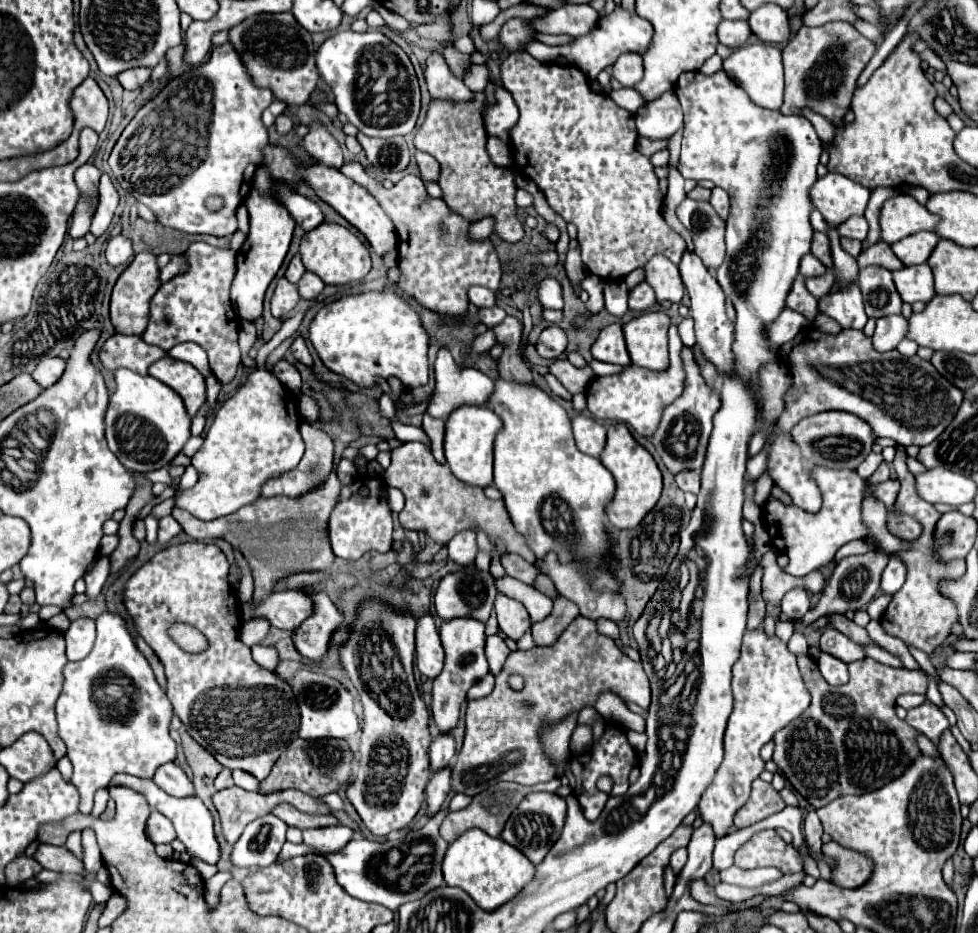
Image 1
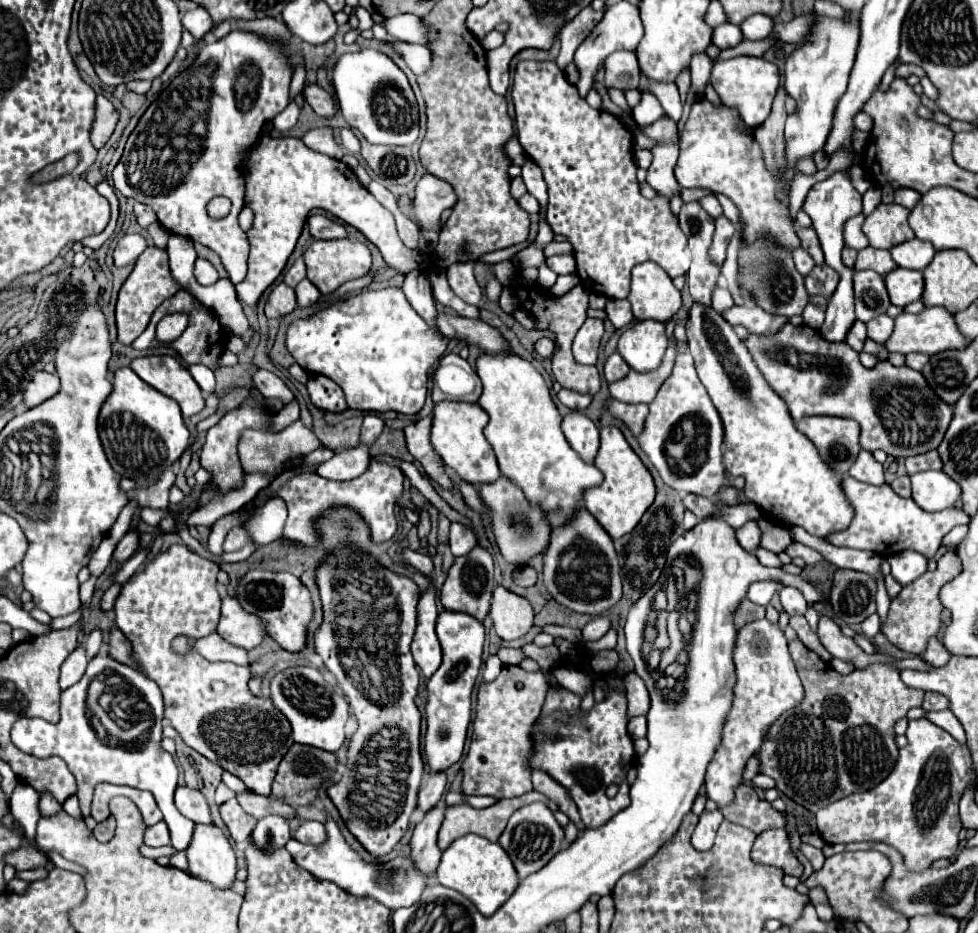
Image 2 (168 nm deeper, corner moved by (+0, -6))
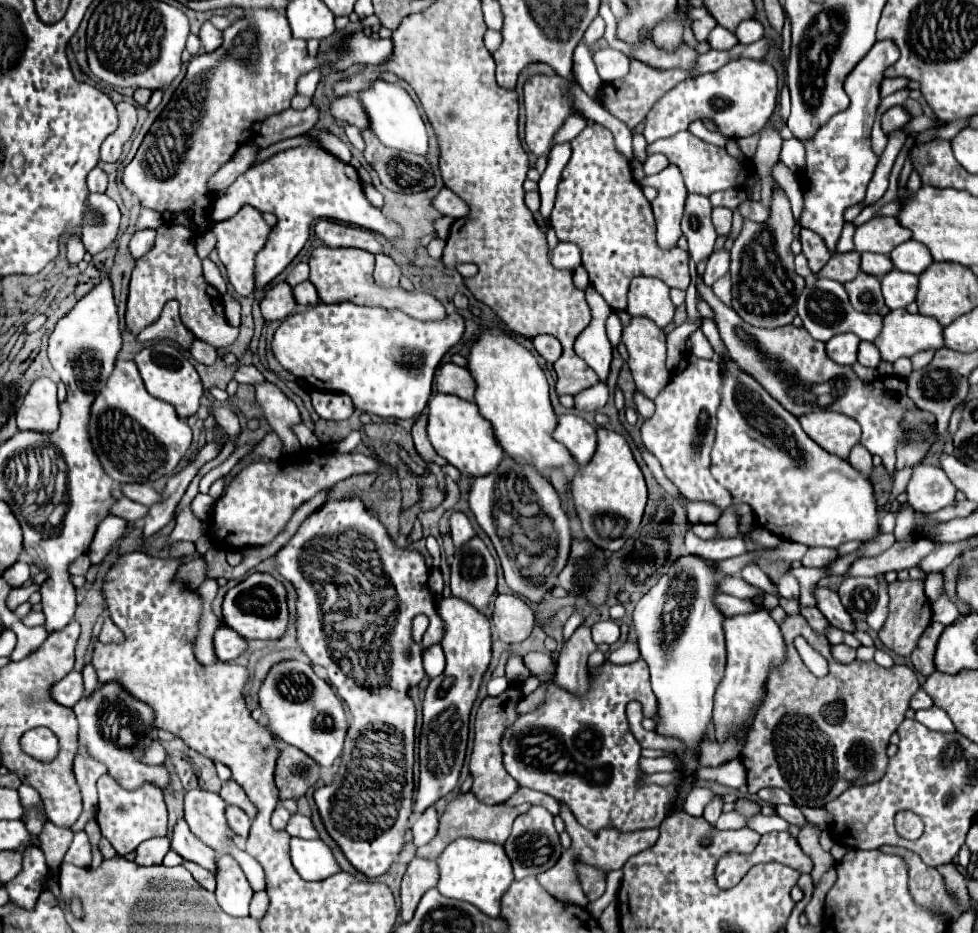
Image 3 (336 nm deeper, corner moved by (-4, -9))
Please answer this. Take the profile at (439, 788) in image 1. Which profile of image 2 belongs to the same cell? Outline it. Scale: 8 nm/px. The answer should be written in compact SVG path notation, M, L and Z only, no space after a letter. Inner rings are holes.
M440 803L440 807L430 809L430 813L426 813L424 819L414 827L414 835L410 841L410 847L412 847L410 855L412 855L414 863L418 865L420 871L424 871L428 875L436 873L436 867L442 857L442 851L436 845L436 837L438 837L440 823L444 819L444 811L446 811L446 807L442 807L442 803Z

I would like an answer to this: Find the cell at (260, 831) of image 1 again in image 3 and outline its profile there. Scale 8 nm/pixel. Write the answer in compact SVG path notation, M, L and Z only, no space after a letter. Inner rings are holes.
M278 804L276 810L274 810L274 814L272 814L272 826L274 826L276 830L284 830L288 818L290 818L290 812L288 812L282 804Z

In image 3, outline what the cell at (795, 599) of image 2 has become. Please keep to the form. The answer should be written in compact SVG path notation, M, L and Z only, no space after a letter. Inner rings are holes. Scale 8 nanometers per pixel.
M786 570L780 580L778 580L778 592L784 598L798 598L800 590L798 590L798 580L790 574L790 570Z

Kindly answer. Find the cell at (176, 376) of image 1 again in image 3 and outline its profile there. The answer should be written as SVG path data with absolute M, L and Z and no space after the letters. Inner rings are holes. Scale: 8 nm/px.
M158 342L154 346L142 348L134 356L134 362L136 362L138 370L140 370L140 376L142 376L144 384L146 384L146 390L154 398L172 404L176 414L180 416L180 420L188 420L192 414L196 414L196 410L200 406L200 398L204 394L204 386L200 382L198 372L192 366L192 362L178 348L174 348L170 344L164 344L164 342Z

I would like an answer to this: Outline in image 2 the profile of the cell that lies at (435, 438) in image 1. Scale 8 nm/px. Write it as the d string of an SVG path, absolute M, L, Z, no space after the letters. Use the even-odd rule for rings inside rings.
M496 587L492 595L490 617L494 621L494 629L498 637L510 641L520 639L534 625L534 611L528 599L504 589Z

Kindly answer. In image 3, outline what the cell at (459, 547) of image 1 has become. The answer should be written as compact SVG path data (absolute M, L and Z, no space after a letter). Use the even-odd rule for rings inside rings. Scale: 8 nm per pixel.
M454 512L450 516L450 534L452 534L452 540L454 540L456 548L466 544L474 536L474 528L472 528L470 520L462 512Z

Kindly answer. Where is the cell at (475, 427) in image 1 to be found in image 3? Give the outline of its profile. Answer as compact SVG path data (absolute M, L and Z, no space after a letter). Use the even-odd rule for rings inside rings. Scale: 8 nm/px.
M436 392L428 402L428 438L434 450L452 466L456 466L462 474L468 476L486 476L490 474L502 460L504 452L498 448L498 440L494 440L494 430L490 422L478 412L474 402L462 400L458 396Z

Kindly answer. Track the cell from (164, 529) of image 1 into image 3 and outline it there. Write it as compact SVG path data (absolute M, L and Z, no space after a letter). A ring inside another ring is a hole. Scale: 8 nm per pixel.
M120 484L120 490L124 496L128 496L130 500L136 500L136 502L142 502L144 506L152 506L158 502L160 494L148 486L148 484Z

